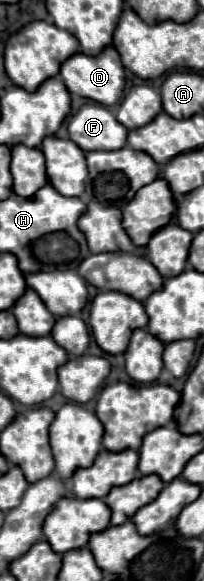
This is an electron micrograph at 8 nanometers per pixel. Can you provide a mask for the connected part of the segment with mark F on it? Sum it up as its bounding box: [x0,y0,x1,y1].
[67,103,127,151]

